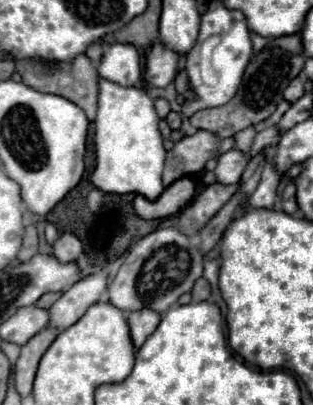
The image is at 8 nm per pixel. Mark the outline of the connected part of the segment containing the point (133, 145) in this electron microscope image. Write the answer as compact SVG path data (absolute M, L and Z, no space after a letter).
M99 79L99 111L95 119L95 153L97 165L91 183L105 193L137 193L157 199L163 191L161 171L165 165L165 147L159 131L159 117L153 99L145 89L121 87Z

